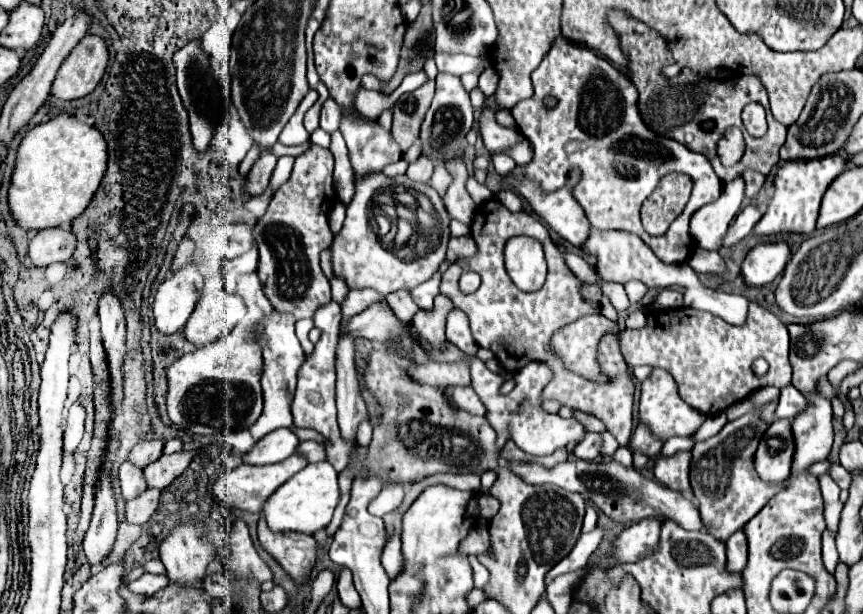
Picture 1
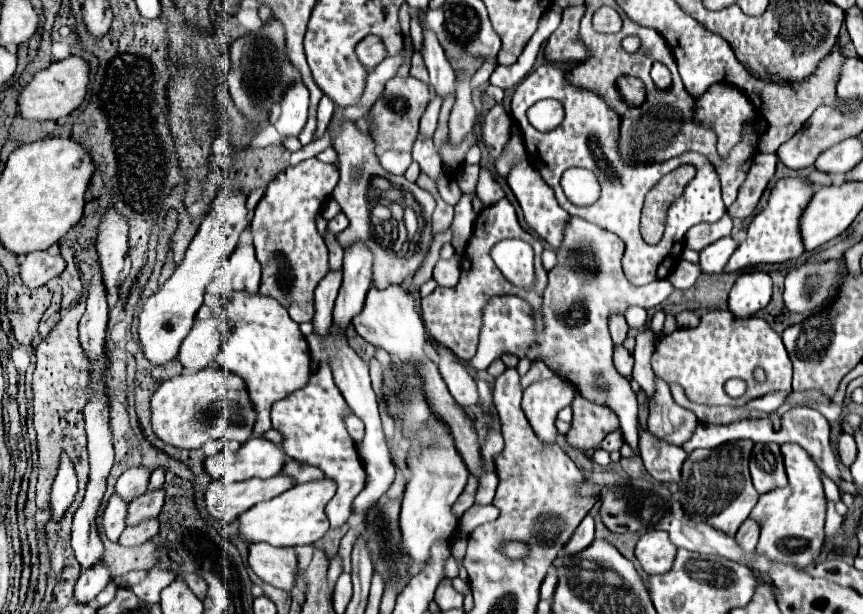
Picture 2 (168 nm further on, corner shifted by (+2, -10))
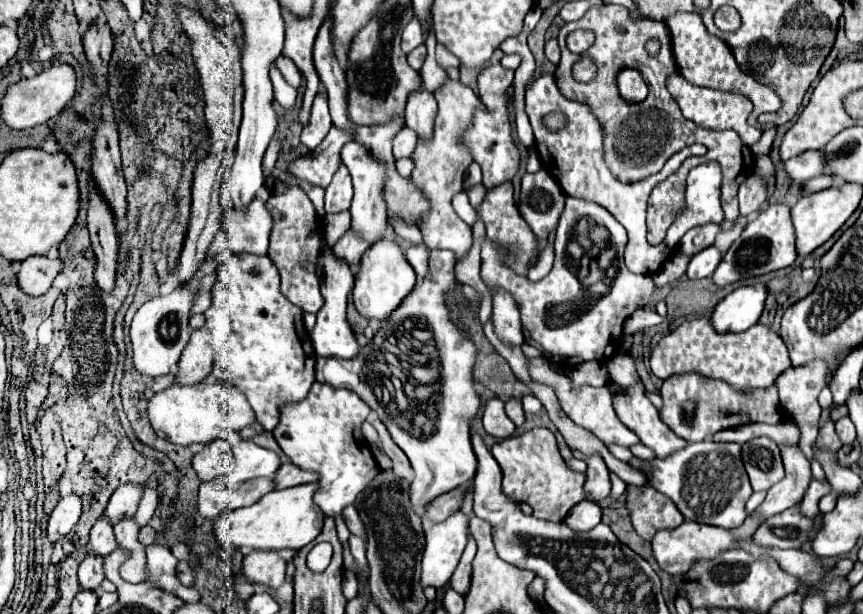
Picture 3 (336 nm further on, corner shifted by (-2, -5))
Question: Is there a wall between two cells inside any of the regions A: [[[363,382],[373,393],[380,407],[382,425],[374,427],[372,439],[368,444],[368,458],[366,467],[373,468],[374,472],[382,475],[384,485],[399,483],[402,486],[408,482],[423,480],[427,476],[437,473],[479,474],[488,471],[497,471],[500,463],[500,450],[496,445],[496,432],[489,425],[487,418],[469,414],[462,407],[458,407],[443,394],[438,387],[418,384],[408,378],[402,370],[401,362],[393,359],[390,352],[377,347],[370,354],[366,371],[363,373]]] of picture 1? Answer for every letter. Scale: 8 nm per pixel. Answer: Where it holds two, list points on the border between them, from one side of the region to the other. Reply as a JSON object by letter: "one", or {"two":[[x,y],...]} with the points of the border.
{"A":"one"}

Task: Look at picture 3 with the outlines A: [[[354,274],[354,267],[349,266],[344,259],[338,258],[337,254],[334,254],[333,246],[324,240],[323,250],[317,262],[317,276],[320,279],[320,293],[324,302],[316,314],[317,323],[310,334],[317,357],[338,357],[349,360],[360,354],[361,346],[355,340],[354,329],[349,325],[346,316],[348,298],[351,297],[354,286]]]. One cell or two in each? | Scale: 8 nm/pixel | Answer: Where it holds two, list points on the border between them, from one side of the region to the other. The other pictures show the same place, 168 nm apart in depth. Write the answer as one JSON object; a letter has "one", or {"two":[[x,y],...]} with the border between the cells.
{"A":"one"}

